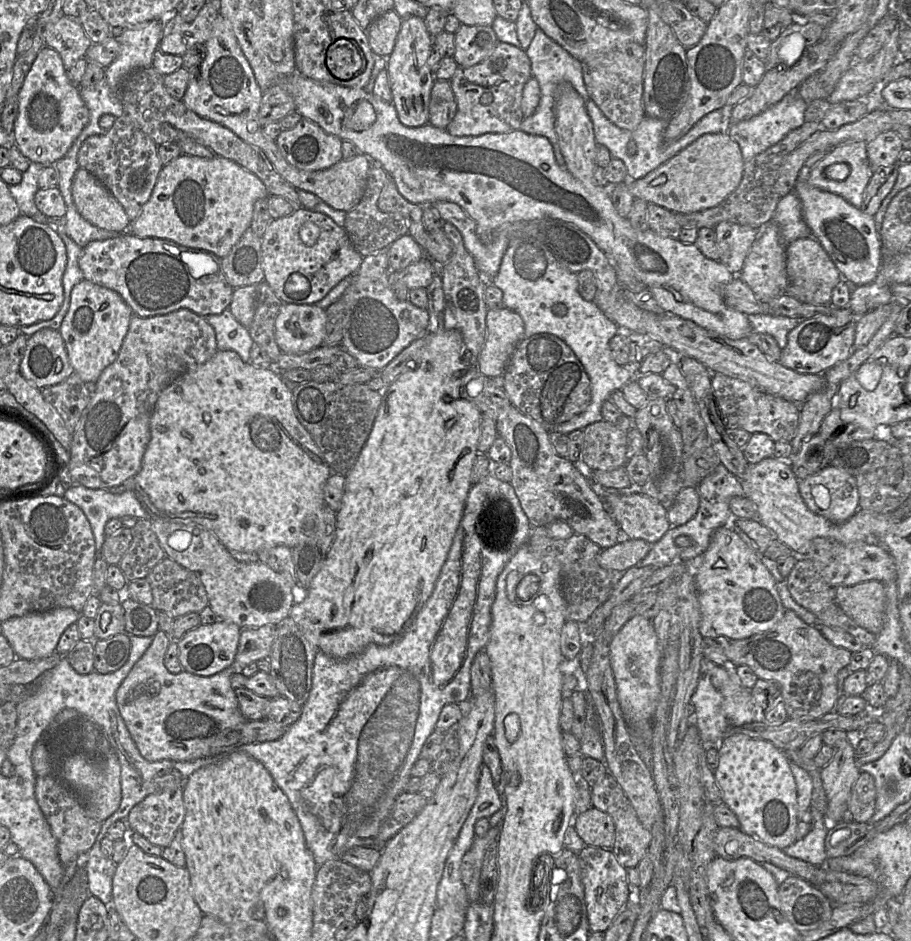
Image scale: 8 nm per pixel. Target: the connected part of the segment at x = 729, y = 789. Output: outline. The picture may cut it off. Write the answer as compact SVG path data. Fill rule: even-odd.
M733 735L723 739L719 751L719 763L714 772L715 779L722 793L723 803L736 815L740 830L765 844L781 850L792 845L796 840L798 825L797 789L785 752L771 742L750 738L747 735Z

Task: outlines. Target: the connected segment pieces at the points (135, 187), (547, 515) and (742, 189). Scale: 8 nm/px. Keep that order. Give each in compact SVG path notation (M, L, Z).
M126 114L115 119L113 126L102 135L92 135L85 139L78 152L79 167L95 176L116 198L125 210L129 220L134 221L143 206L150 199L163 165L157 154L158 145L145 134Z
M510 405L497 418L496 429L498 436L506 442L511 450L509 466L512 478L510 484L513 486L532 528L562 521L567 523L574 533L585 535L602 549L610 548L621 540L623 534L619 524L605 510L601 499L591 487L584 468L574 465L567 458L560 457L549 441L549 433L538 422Z
M805 121L799 128L789 132L775 145L744 161L744 172L738 187L720 204L703 211L675 213L677 222L682 228L715 228L720 222L727 221L761 229L773 219L776 207L781 199L775 191L775 182L782 163L791 152L815 135L820 129L822 129L822 126L819 121Z

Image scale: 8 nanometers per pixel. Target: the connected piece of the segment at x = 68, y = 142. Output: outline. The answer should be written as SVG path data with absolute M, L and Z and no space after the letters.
M45 45L38 52L17 99L18 113L13 128L14 145L31 162L54 166L65 156L90 120L89 110L80 95L80 87L70 81L56 50Z

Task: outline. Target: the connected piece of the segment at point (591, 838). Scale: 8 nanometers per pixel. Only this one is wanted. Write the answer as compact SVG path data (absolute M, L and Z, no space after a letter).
M592 806L575 817L574 827L587 846L612 849L615 842L615 824L607 813Z

